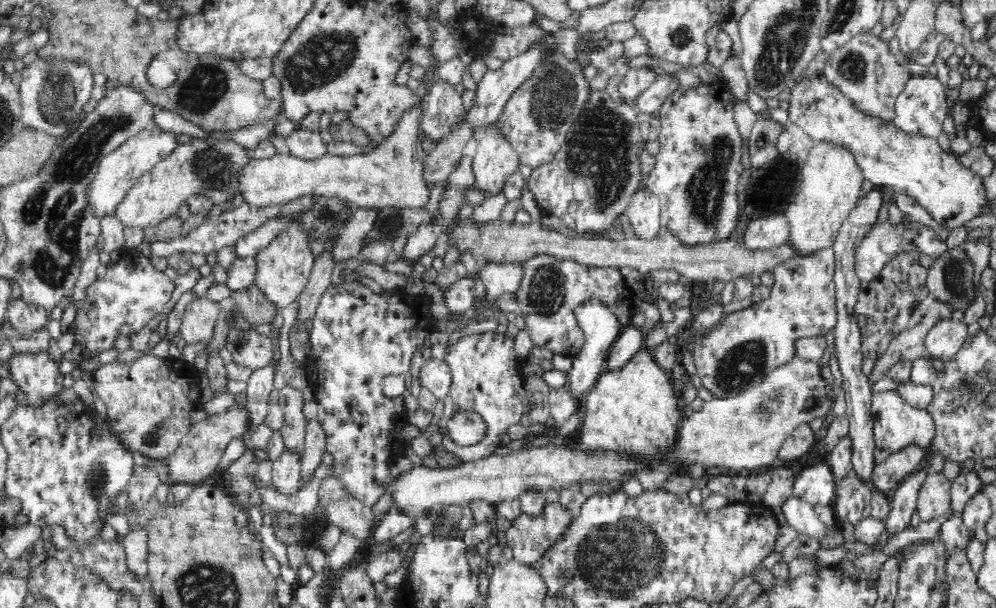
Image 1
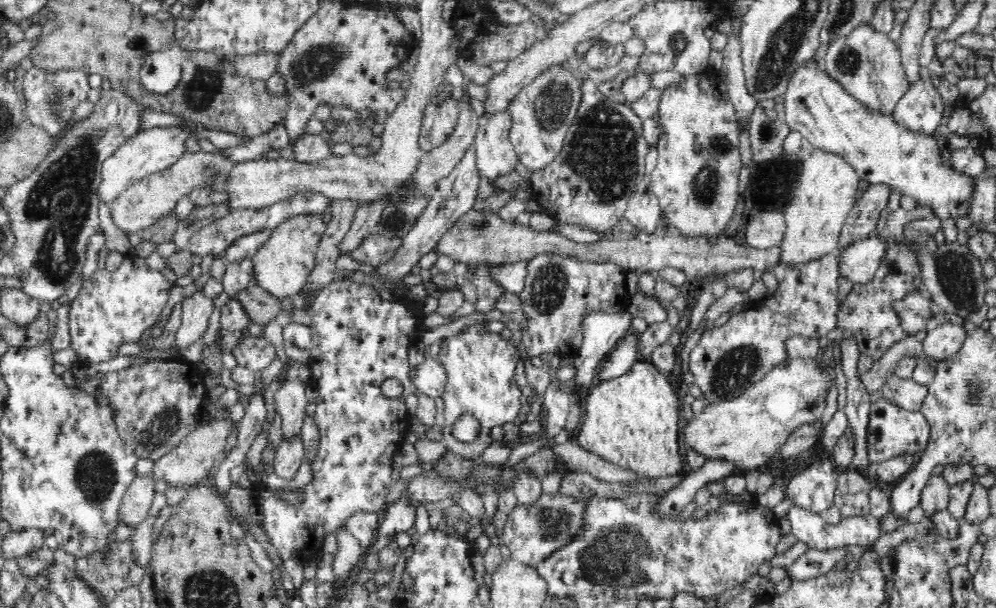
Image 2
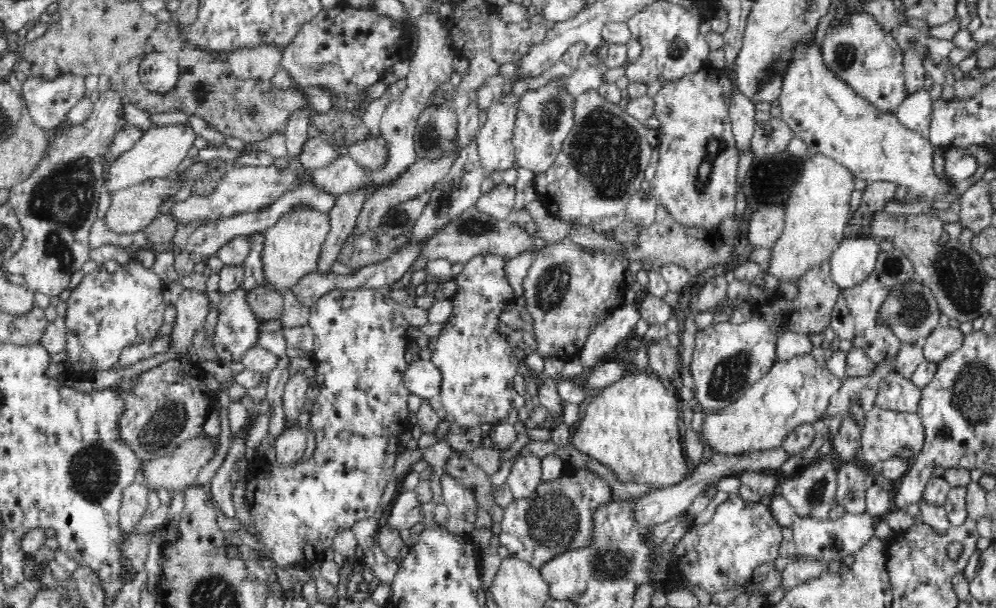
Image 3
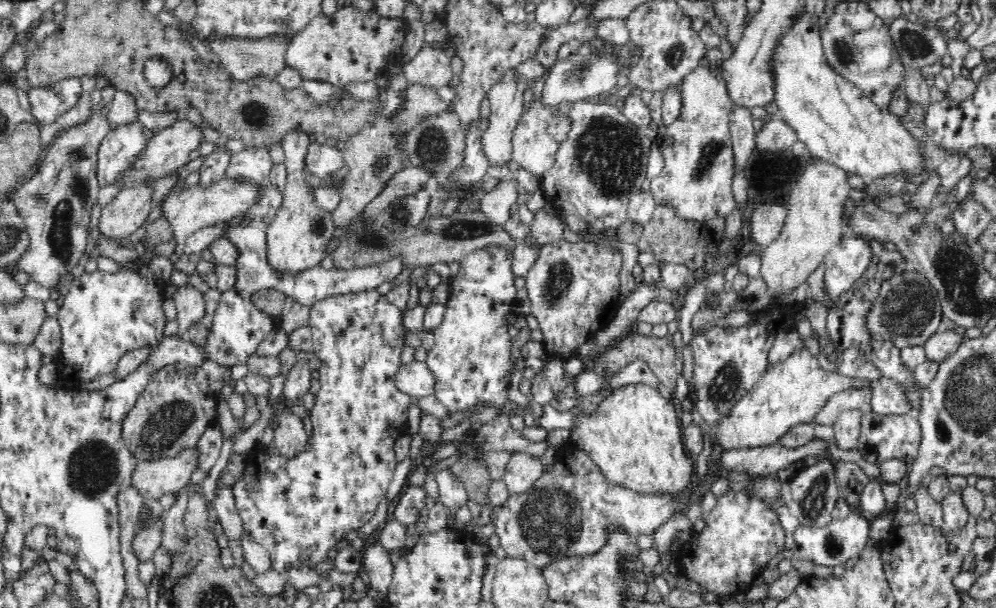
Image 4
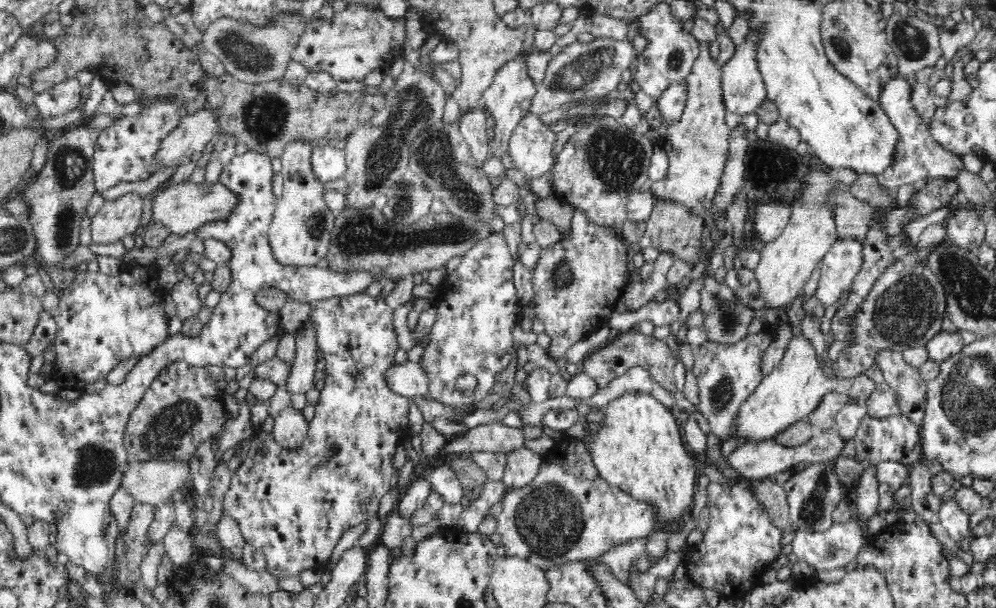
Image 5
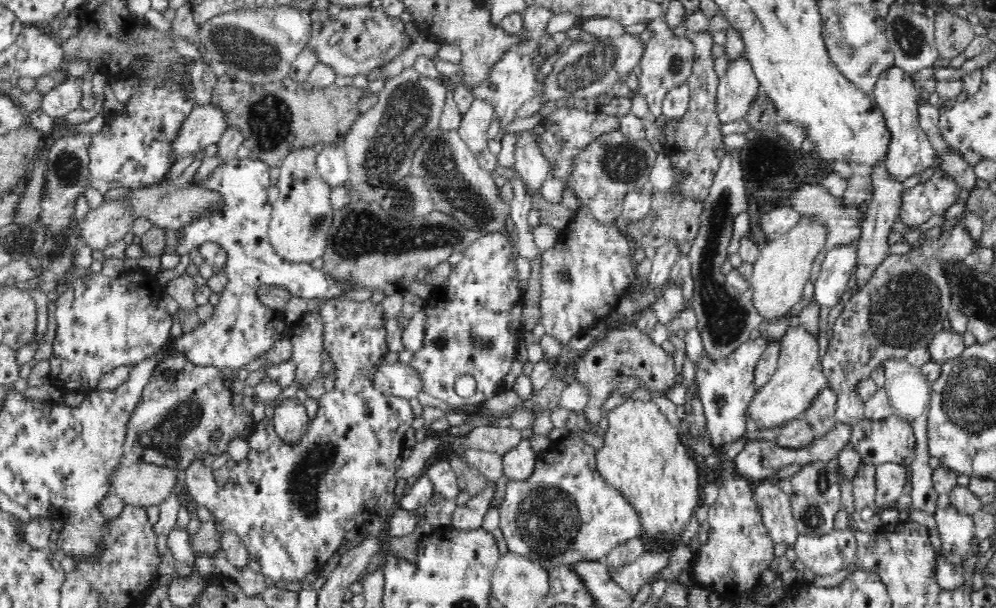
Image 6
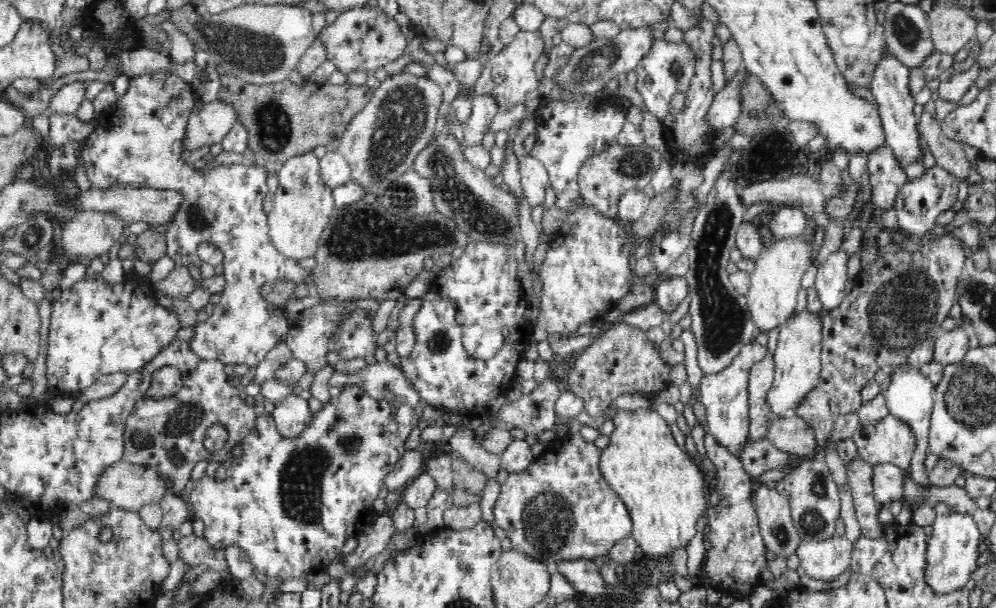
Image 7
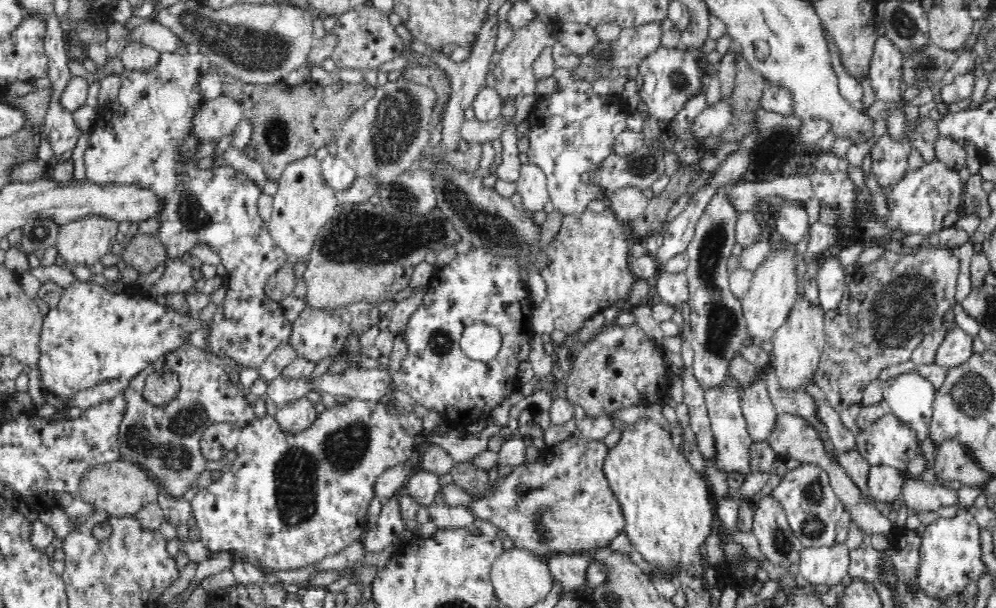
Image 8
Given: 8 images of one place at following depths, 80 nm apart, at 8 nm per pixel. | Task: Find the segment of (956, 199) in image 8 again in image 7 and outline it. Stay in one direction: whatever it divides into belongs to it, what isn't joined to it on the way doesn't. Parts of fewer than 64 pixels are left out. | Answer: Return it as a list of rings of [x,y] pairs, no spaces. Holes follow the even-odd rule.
[[[937,165],[926,170],[921,178],[908,180],[900,188],[896,204],[894,204],[900,228],[915,235],[932,230],[937,225],[936,218],[942,212],[951,209],[958,200],[958,184],[960,184],[960,181],[956,179],[956,176],[949,174]]]

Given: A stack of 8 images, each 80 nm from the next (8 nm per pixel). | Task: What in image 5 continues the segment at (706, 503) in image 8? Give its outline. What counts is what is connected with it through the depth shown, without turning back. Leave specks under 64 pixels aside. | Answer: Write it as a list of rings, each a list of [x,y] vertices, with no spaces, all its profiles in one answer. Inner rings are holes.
[[[627,390],[608,401],[604,416],[594,419],[600,423],[598,430],[592,430],[584,441],[600,476],[613,487],[624,489],[637,500],[646,500],[659,510],[659,526],[685,522],[693,506],[694,490],[697,487],[697,458],[687,450],[679,423],[672,414],[672,408],[658,400],[651,392]]]

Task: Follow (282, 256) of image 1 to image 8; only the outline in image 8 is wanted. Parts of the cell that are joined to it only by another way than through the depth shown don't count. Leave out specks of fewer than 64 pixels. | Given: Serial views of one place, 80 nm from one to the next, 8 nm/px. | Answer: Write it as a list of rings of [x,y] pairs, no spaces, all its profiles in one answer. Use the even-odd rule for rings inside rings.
[[[315,156],[290,162],[276,181],[278,191],[272,198],[273,209],[267,222],[270,236],[285,256],[309,257],[320,230],[330,222],[338,206],[335,190],[324,181],[321,162]]]

